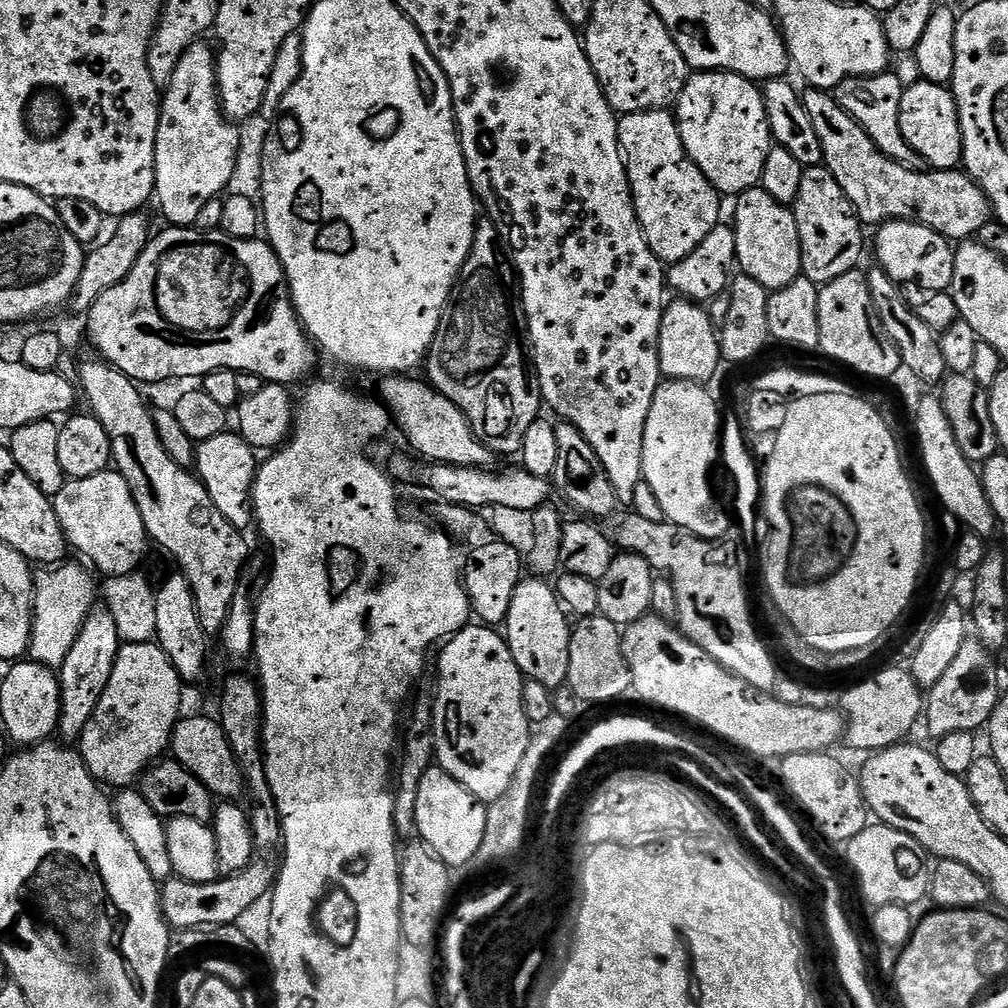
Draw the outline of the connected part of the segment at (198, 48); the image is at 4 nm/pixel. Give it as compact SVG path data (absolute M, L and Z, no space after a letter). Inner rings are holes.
M197 42L189 46L186 54L178 62L174 70L172 80L167 84L160 102L160 125L156 135L156 149L154 150L154 162L156 163L156 191L154 193L155 203L160 203L160 212L168 219L167 223L173 228L190 228L195 225L198 213L206 207L206 202L217 199L221 195L220 191L232 180L232 175L236 172L236 155L240 152L240 132L235 123L229 122L220 106L220 93L216 87L216 52L208 49L204 42Z

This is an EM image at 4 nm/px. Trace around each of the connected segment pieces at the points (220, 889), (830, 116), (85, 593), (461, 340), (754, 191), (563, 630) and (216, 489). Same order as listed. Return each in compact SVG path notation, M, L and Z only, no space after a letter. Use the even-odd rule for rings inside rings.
M253 862L248 865L244 872L225 875L223 878L216 880L213 884L191 884L179 878L173 878L163 885L160 894L160 906L164 910L164 919L169 925L176 930L203 929L211 930L222 927L226 924L236 924L260 899L267 897L274 887L274 872L264 864Z
M809 87L803 93L806 114L810 114L810 122L814 122L814 130L818 134L818 142L822 142L824 151L823 167L838 178L838 186L850 198L860 215L860 222L865 226L879 226L887 224L890 220L907 220L909 218L917 224L924 224L932 228L938 234L942 234L950 242L968 242L973 239L975 232L980 232L988 224L988 219L993 219L992 204L987 194L983 192L979 184L963 170L925 170L915 172L898 162L894 162L888 156L878 150L878 146L866 134L863 126L837 102L831 91Z
M68 563L45 567L34 576L32 641L27 655L31 663L53 670L61 668L70 650L74 650L74 642L78 642L78 634L98 600L98 584L92 581L93 573L83 563Z
M481 219L470 254L460 267L458 291L444 310L426 361L432 387L466 414L478 439L500 458L515 457L526 430L542 416L540 386L526 347L520 290L518 273L495 222Z
M762 186L746 190L735 201L736 204L736 262L739 271L745 276L754 278L754 282L762 282L769 290L790 286L802 275L802 246L798 238L798 222L794 218L791 207L774 198Z
M524 578L514 590L510 614L506 621L506 639L510 654L525 678L542 682L553 690L562 689L568 682L570 670L570 638L573 625L569 613L556 596L555 587L544 578ZM569 620L569 624L568 624Z
M225 430L222 433L218 433L216 437L212 437L209 440L201 440L199 441L197 450L196 450L196 463L194 465L195 475L198 477L201 484L204 485L204 489L208 491L210 494L210 498L214 502L214 506L218 506L218 510L222 510L222 514L224 517L235 526L235 528L244 530L247 529L247 524L250 525L254 520L254 509L252 507L252 487L254 486L254 482L256 481L256 469L258 467L258 459L256 460L256 456L258 456L257 449L250 447L247 442L244 440L243 436L237 434L232 430Z

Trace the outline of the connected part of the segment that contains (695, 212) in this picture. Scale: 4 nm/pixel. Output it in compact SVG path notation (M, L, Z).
M655 108L649 112L625 112L618 120L620 151L626 157L628 185L632 188L632 205L636 208L636 220L644 231L650 250L665 265L677 264L700 245L702 238L710 234L721 223L721 193L704 177L693 160L686 158L684 143L680 137L680 126L671 111Z

